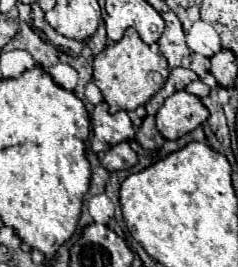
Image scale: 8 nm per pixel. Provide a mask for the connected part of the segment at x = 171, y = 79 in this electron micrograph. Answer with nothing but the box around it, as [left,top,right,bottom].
[146,68,198,116]

